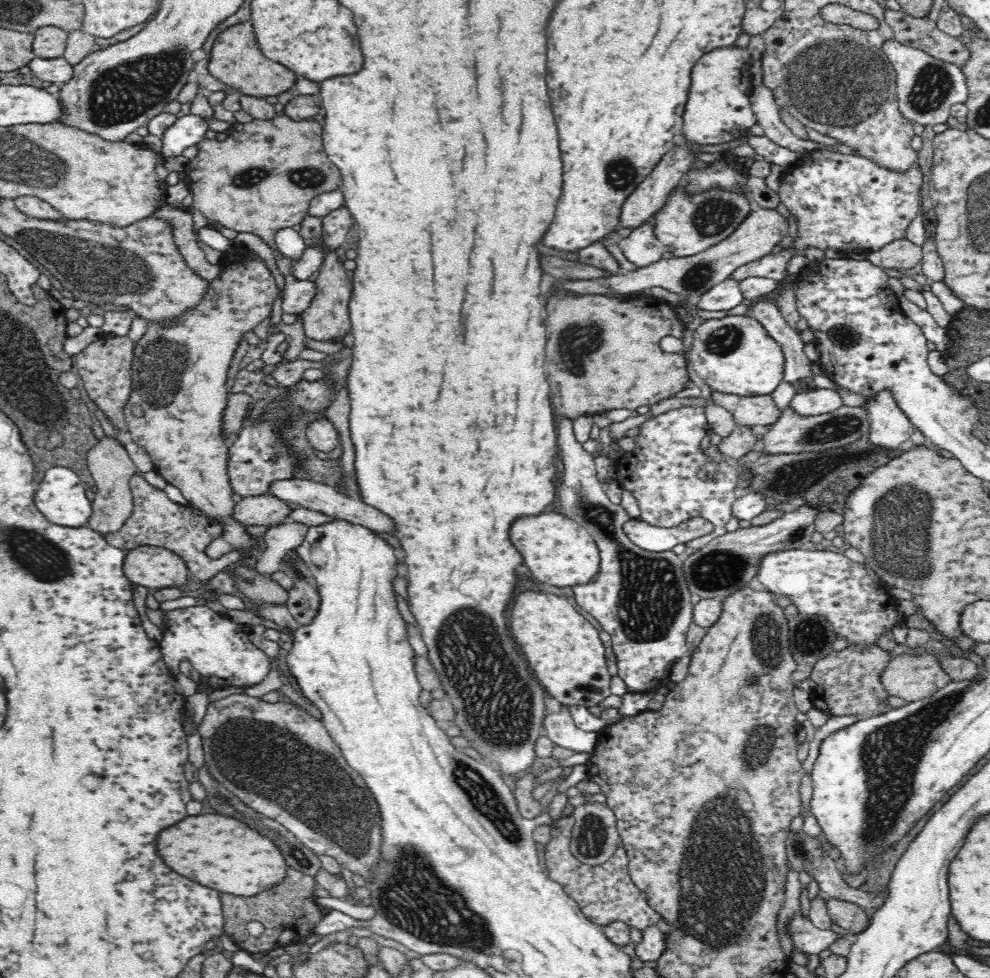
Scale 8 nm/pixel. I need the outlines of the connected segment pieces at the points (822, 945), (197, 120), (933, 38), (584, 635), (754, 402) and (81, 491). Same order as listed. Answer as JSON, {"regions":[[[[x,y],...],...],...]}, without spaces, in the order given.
{"regions":[[[[797,912],[786,927],[793,942],[794,949],[806,954],[820,954],[834,944],[841,934],[830,930],[816,928],[808,915]]],[[[194,114],[184,115],[161,137],[163,157],[180,156],[186,148],[197,146],[202,140],[205,140],[206,132],[209,130],[207,118]]],[[[884,8],[883,10],[886,22],[894,31],[895,39],[900,42],[900,44],[915,49],[922,49],[933,57],[939,58],[943,62],[948,62],[949,64],[956,64],[960,68],[968,62],[970,56],[969,50],[963,46],[957,37],[942,32],[937,27],[936,21],[928,19],[927,16],[924,18],[914,18],[907,15],[902,9],[892,10]]],[[[522,592],[510,610],[510,632],[547,696],[563,705],[596,706],[610,693],[611,675],[598,630],[560,596]]],[[[712,390],[712,402],[732,413],[737,425],[767,426],[780,418],[780,408],[771,395],[742,396]]],[[[69,467],[46,470],[35,496],[36,507],[52,524],[80,528],[92,514],[84,483]]]]}

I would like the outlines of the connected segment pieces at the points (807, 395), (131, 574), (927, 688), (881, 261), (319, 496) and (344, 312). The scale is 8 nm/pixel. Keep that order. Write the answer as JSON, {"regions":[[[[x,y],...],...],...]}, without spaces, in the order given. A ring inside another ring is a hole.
{"regions":[[[[819,388],[796,393],[789,406],[796,413],[804,416],[818,416],[838,410],[844,404],[836,389]]],[[[140,546],[127,552],[124,575],[148,589],[186,586],[191,570],[180,555],[162,547]]],[[[926,651],[925,654],[902,654],[896,656],[884,667],[880,681],[882,681],[888,695],[898,696],[898,698],[902,698],[906,702],[914,702],[929,697],[946,687],[951,682],[951,678],[940,665],[936,654]]],[[[901,238],[890,242],[876,252],[868,253],[868,261],[880,268],[895,268],[903,270],[914,268],[922,260],[923,248]]],[[[290,478],[290,480],[278,480],[272,482],[270,490],[266,494],[280,497],[286,502],[296,503],[300,507],[310,510],[322,512],[336,519],[342,519],[354,524],[362,525],[375,532],[385,532],[386,534],[394,534],[394,524],[388,515],[380,512],[374,506],[370,506],[361,498],[354,499],[344,493],[336,491],[336,488],[308,479]]],[[[328,249],[325,252],[318,277],[315,280],[316,292],[310,306],[301,312],[306,341],[337,342],[351,332],[349,317],[349,300],[353,291],[352,281],[346,275],[344,260],[338,257],[336,251]]]]}

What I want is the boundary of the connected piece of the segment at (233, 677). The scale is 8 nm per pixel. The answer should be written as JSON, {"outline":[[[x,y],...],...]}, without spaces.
{"outline":[[[207,606],[178,608],[163,613],[163,639],[159,642],[159,647],[174,676],[179,674],[181,660],[190,661],[207,683],[210,678],[219,678],[221,686],[232,684],[244,689],[259,684],[268,676],[270,658],[250,641],[250,625],[235,624],[227,616],[222,616]]]}

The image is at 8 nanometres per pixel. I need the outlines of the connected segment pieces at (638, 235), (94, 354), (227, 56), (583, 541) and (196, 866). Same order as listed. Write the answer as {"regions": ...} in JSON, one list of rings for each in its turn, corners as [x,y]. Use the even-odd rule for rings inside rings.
{"regions":[[[[653,218],[632,229],[625,239],[617,237],[617,244],[625,257],[638,268],[662,260],[664,254],[663,244],[655,238]]],[[[103,333],[98,340],[74,355],[76,368],[83,379],[84,388],[100,412],[104,413],[118,431],[128,432],[124,406],[132,392],[133,352],[135,342],[128,336],[122,338]]],[[[241,22],[236,26],[225,28],[214,41],[211,52],[208,54],[207,69],[212,77],[228,84],[228,86],[239,91],[241,95],[252,96],[264,99],[265,97],[275,96],[286,92],[288,88],[294,86],[296,74],[288,70],[286,66],[268,60],[254,38],[254,28],[250,22]]],[[[558,512],[518,518],[514,526],[510,526],[510,538],[524,556],[524,564],[540,582],[560,588],[574,587],[592,582],[600,570],[599,548],[590,533],[574,519]]],[[[218,814],[188,816],[178,822],[178,826],[162,830],[158,852],[166,864],[182,876],[236,896],[251,897],[282,883],[289,867],[280,848],[270,838],[248,828],[240,820]]]]}

